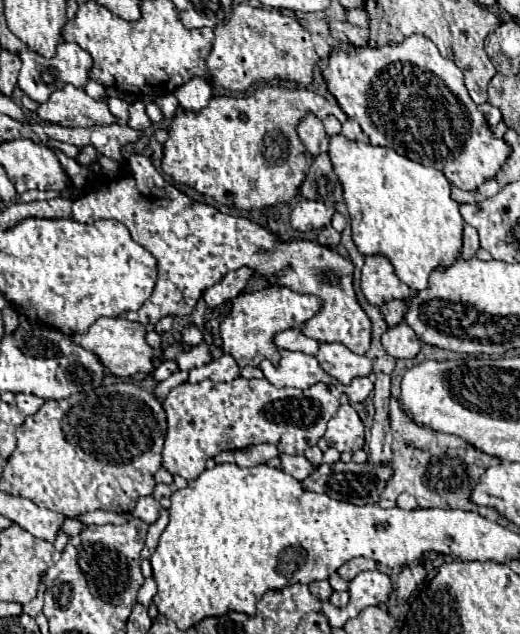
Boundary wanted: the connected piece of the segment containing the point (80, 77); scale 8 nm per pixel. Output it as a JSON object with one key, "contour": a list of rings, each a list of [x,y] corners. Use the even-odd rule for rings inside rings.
{"contour":[[[61,41],[57,45],[57,55],[53,59],[45,59],[45,57],[37,55],[35,51],[21,51],[19,59],[21,59],[19,87],[25,95],[29,95],[37,103],[45,103],[45,99],[49,99],[49,95],[53,91],[63,89],[65,85],[83,89],[89,81],[89,69],[93,67],[91,55],[85,49],[81,49],[77,43],[67,43],[67,41]]]}

